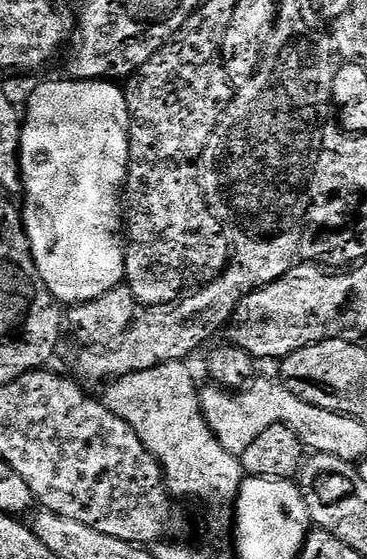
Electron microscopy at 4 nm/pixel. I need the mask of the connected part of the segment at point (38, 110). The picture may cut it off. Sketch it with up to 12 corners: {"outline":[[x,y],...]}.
{"outline":[[112,81],[32,91],[31,262],[60,305],[125,282],[128,106]]}

